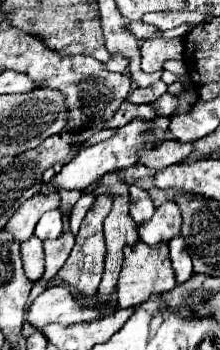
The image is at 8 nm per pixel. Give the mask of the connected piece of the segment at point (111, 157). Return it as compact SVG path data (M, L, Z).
M155 117L151 121L147 119L135 119L135 121L129 121L127 125L119 127L113 137L97 143L97 145L87 145L79 151L79 155L63 165L61 173L55 175L53 183L47 183L47 185L41 185L41 193L53 193L57 189L85 189L89 187L93 181L101 179L105 173L109 171L115 171L115 169L123 169L123 167L131 167L131 165L137 165L139 163L139 151L141 149L153 149L157 147L159 143L165 141L165 133L167 133L167 127L169 127L169 117Z

